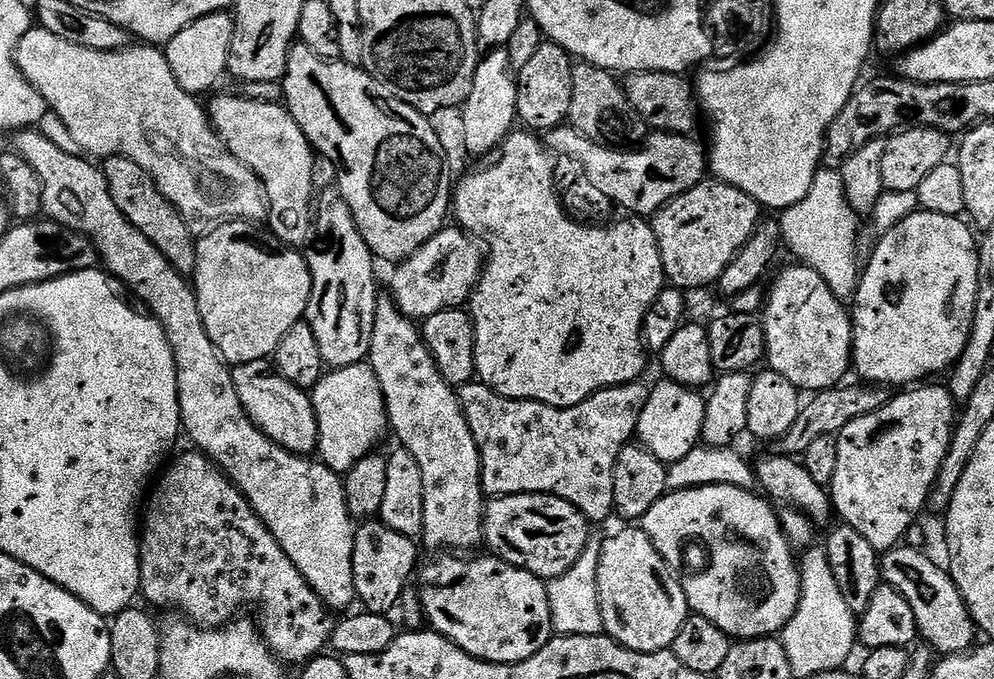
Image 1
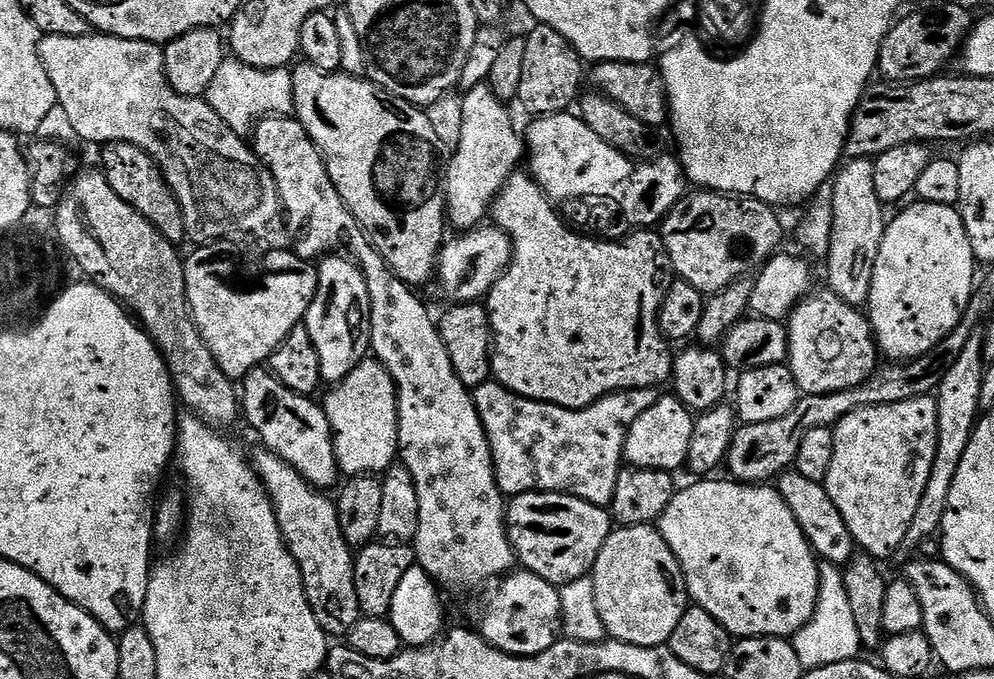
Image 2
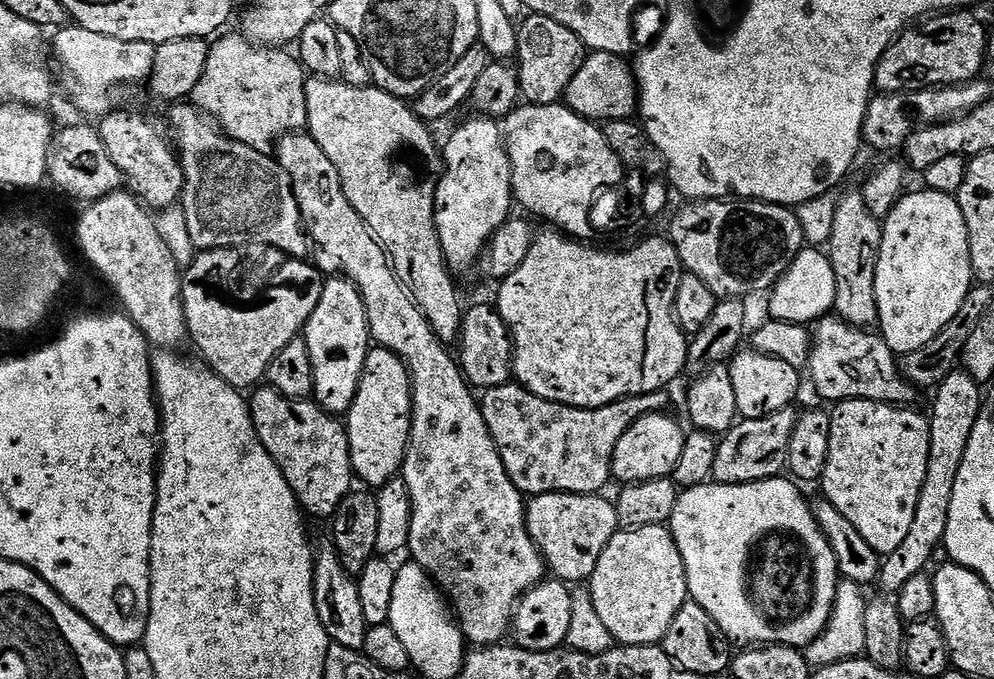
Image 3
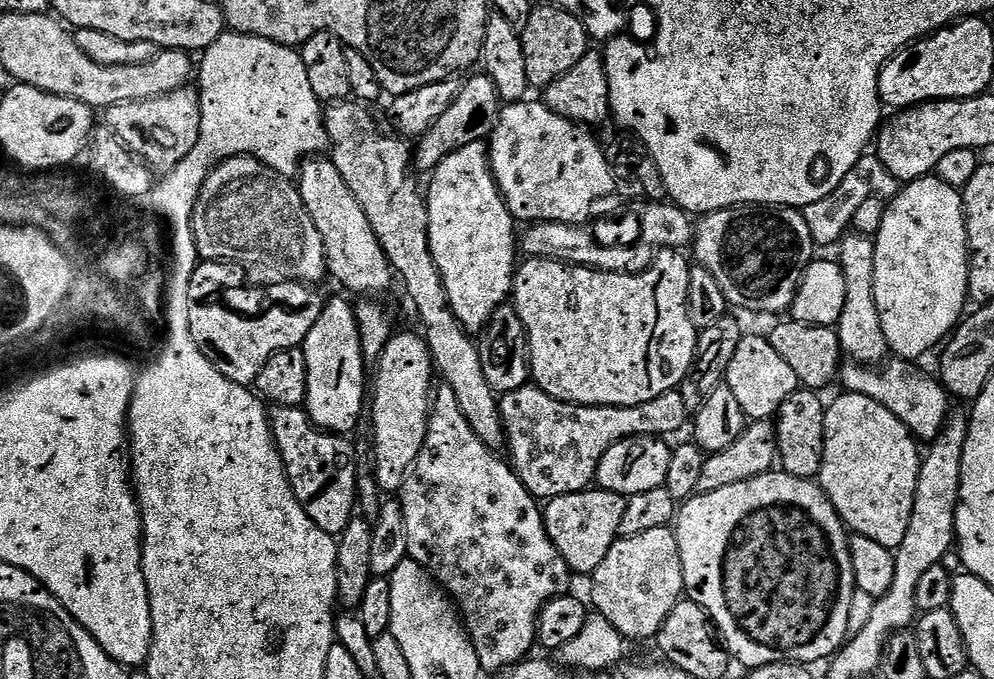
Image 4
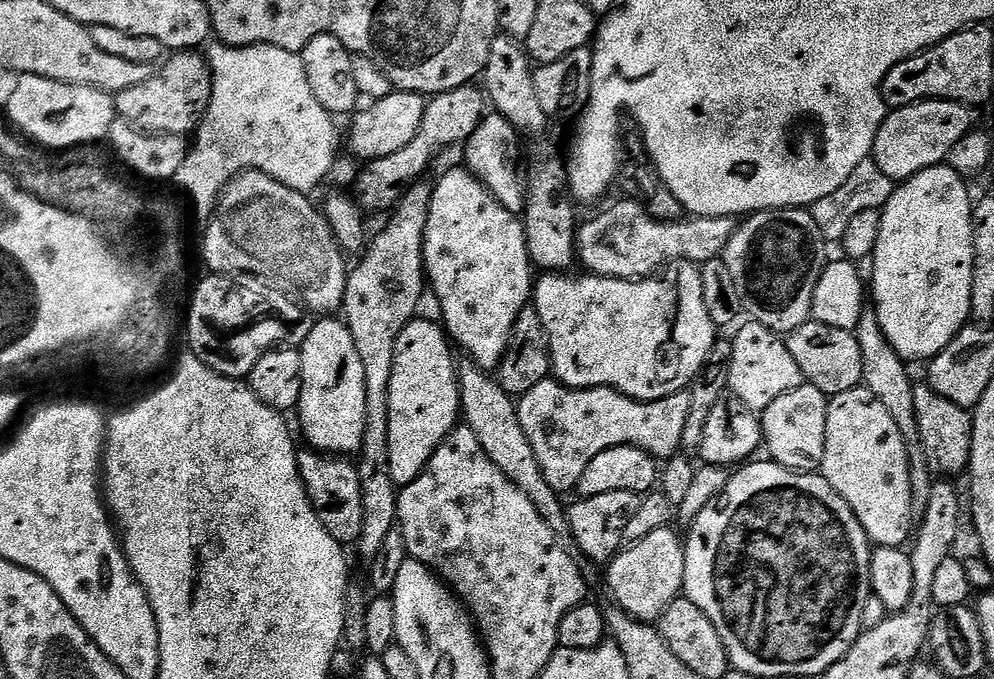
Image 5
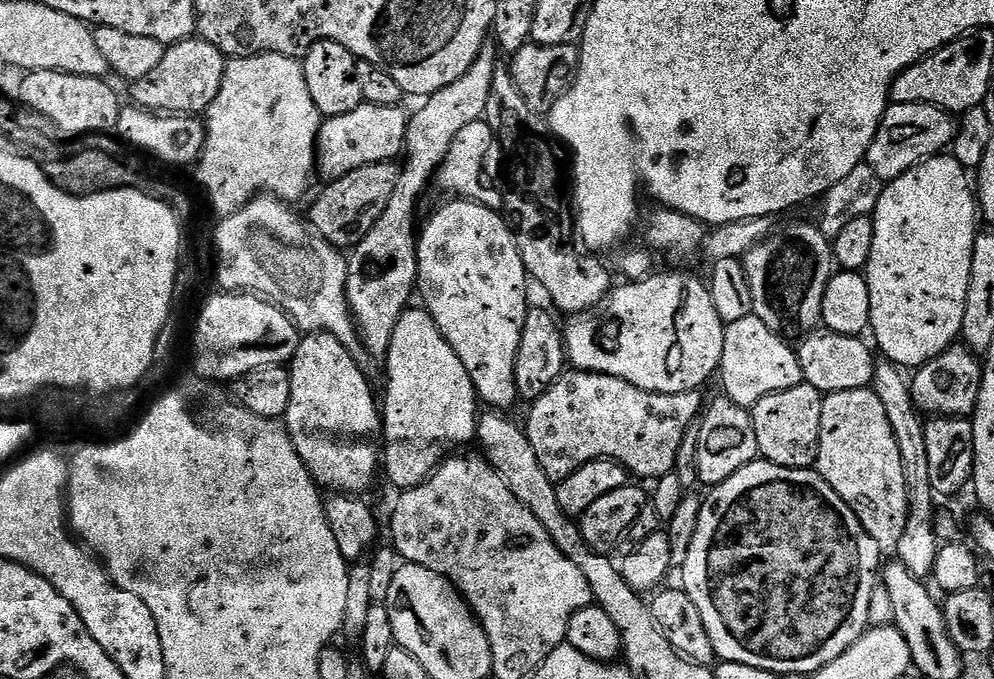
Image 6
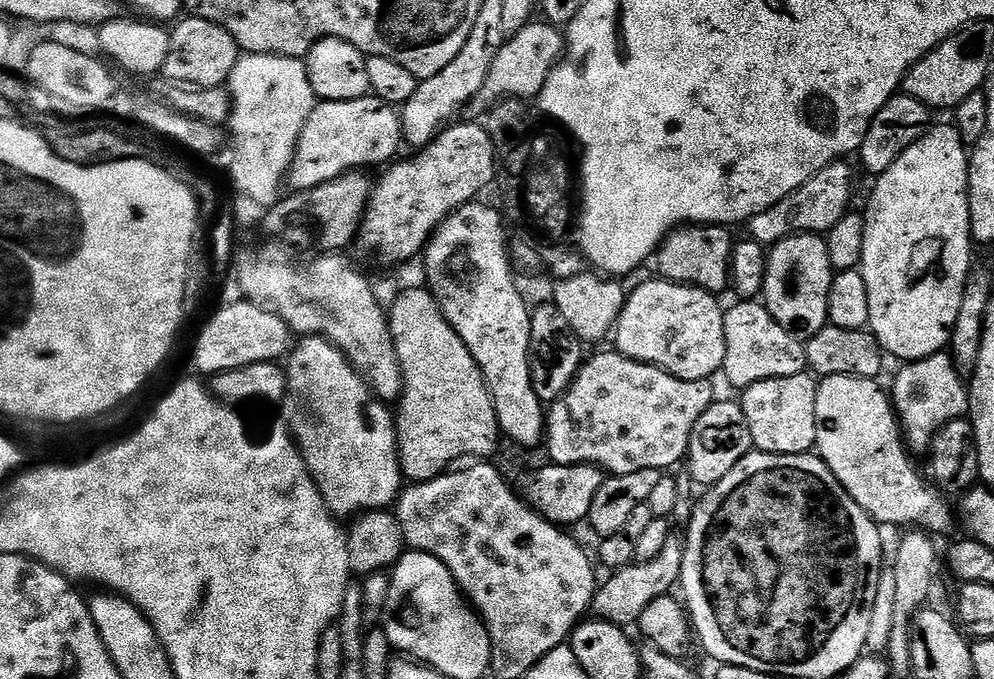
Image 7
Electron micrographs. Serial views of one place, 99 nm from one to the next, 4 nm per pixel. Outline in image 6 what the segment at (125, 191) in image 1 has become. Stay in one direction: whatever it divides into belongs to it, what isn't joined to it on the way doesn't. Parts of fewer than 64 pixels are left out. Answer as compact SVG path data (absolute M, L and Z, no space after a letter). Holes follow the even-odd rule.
M189 38L169 44L162 54L162 62L146 78L131 85L131 103L155 114L204 114L218 98L222 86L226 58L208 40Z

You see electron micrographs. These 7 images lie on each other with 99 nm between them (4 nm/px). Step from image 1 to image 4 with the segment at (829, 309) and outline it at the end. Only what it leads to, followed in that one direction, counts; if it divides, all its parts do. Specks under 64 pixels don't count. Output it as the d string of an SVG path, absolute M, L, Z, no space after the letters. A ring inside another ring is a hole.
M892 358L883 366L865 366L848 362L841 367L838 384L844 392L862 394L866 398L874 398L886 410L890 410L920 442L931 442L948 421L950 411L950 393L935 375L920 369L919 363L911 360Z

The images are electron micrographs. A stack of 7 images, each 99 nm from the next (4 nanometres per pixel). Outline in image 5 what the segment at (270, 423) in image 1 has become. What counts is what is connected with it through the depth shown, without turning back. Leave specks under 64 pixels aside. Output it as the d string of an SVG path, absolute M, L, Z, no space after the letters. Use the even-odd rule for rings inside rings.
M315 450L297 451L296 462L312 509L320 513L326 534L345 546L355 545L362 534L362 484L358 482L358 470L351 459Z

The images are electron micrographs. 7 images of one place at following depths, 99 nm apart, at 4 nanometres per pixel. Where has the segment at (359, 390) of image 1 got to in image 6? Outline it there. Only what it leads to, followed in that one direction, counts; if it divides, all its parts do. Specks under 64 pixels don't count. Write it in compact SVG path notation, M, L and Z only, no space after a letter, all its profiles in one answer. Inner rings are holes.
M409 306L394 326L394 338L390 338L388 363L388 389L382 396L382 472L388 475L396 490L413 488L428 479L442 461L459 444L472 444L476 439L476 423L480 421L481 401L476 395L474 382L462 366L462 358L454 354L454 346L442 338L442 330L423 307Z

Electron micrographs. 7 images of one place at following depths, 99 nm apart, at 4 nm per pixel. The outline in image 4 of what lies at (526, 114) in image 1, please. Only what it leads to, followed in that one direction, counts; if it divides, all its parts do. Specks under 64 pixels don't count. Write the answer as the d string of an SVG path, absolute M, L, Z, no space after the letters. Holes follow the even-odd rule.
M551 2L533 7L526 26L520 29L522 51L526 57L526 78L533 89L543 90L550 86L566 70L578 66L582 58L590 51L590 37L586 26L574 14L556 8Z

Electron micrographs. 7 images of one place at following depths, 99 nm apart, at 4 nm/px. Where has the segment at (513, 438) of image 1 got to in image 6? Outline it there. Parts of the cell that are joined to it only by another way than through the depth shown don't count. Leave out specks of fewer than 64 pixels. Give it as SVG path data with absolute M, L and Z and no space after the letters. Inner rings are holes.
M568 370L539 398L531 401L529 408L532 409L528 412L526 431L542 470L546 470L553 482L564 480L570 474L574 474L574 470L578 470L591 460L617 460L633 477L659 478L675 469L678 446L682 446L685 432L693 427L701 413L700 395L699 391L678 394L647 392L622 378L608 376L604 372Z

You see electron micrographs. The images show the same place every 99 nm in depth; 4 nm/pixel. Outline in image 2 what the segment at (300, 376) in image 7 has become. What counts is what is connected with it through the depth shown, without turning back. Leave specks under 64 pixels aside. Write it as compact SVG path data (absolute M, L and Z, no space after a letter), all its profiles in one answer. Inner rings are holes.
M329 254L319 261L316 269L318 290L306 317L310 338L314 338L314 350L318 350L318 363L322 365L322 381L328 386L341 384L346 374L369 355L372 342L366 278L355 259L345 256Z

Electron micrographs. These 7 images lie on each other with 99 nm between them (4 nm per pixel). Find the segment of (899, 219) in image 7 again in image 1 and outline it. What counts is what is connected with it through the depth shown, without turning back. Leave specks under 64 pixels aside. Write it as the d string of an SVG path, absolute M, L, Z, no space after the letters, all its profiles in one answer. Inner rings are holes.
M923 210L911 212L902 222L898 222L895 228L887 229L884 236L876 244L868 265L863 265L860 279L856 286L854 299L850 304L852 317L852 368L861 376L861 381L872 386L893 386L892 384L904 384L900 386L916 386L929 378L936 378L939 372L947 373L952 365L958 362L962 350L966 350L966 342L970 338L970 330L974 322L974 302L978 298L978 247L977 237L972 237L973 229L959 216L947 216L946 214L930 214Z

